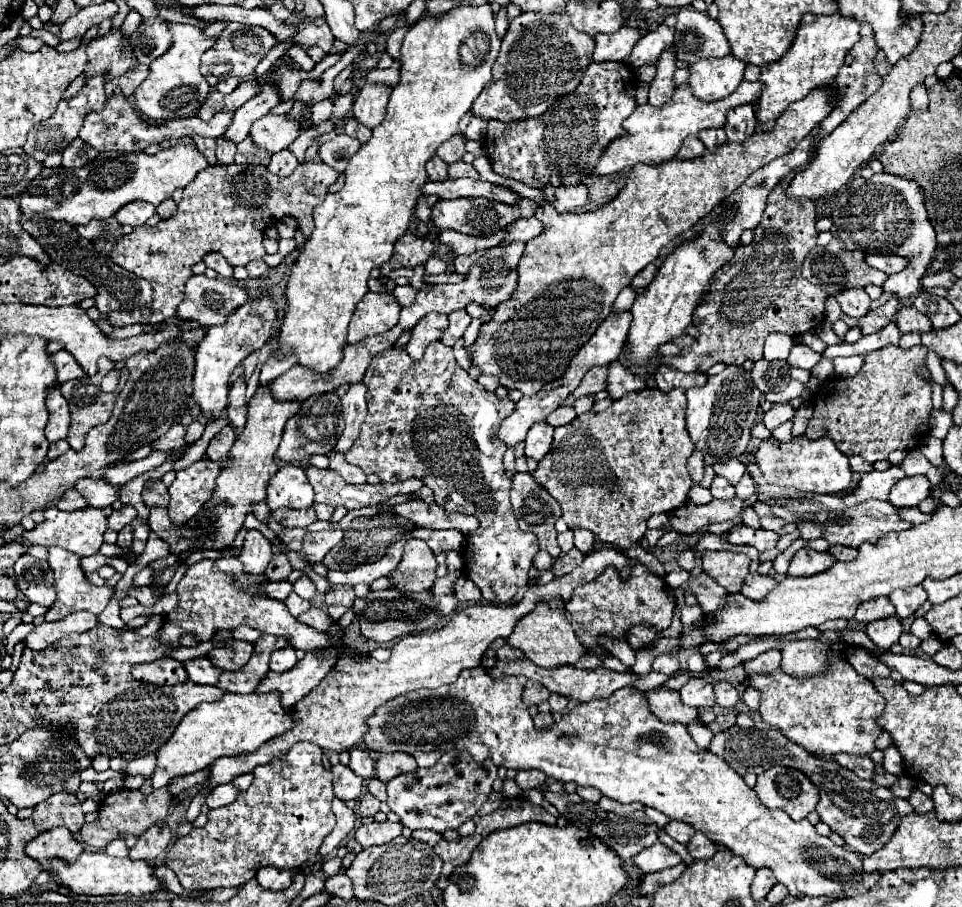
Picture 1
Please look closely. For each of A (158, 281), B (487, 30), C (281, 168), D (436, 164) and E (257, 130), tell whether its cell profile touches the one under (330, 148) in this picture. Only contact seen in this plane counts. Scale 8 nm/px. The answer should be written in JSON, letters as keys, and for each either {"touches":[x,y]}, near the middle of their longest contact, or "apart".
{"A":{"touches":[331,167]},"B":{"touches":[350,158]},"C":"apart","D":"apart","E":"apart"}

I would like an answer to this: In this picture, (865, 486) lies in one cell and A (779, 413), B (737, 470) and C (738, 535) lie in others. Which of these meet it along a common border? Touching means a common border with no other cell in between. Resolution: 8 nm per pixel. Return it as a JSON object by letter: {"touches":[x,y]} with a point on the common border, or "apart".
{"A":"apart","B":"apart","C":"apart"}

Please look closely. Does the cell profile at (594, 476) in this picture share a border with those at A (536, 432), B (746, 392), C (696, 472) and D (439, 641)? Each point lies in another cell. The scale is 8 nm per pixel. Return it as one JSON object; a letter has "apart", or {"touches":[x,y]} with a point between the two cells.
{"A":{"touches":[550,446]},"B":{"touches":[685,421]},"C":{"touches":[687,469]},"D":{"touches":[614,547]}}

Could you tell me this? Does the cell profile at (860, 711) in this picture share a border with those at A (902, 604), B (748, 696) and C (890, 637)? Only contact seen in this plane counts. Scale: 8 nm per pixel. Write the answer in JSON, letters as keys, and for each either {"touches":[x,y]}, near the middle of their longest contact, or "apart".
{"A":"apart","B":{"touches":[759,690]},"C":"apart"}

